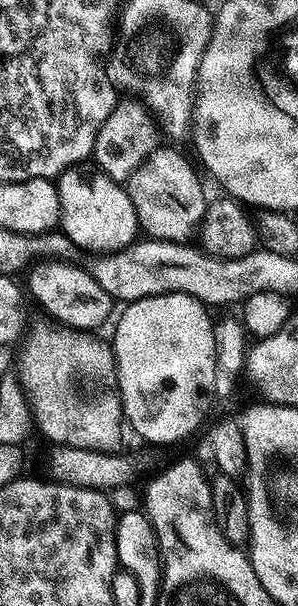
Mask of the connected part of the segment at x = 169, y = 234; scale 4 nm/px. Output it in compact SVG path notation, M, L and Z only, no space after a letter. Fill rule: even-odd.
M160 146L151 152L142 165L131 174L126 181L125 190L129 201L133 201L133 209L137 213L139 230L144 236L153 239L164 239L170 243L186 243L191 234L200 230L207 217L209 195L203 192L203 183L199 180L200 172L187 161L186 157L171 147Z

